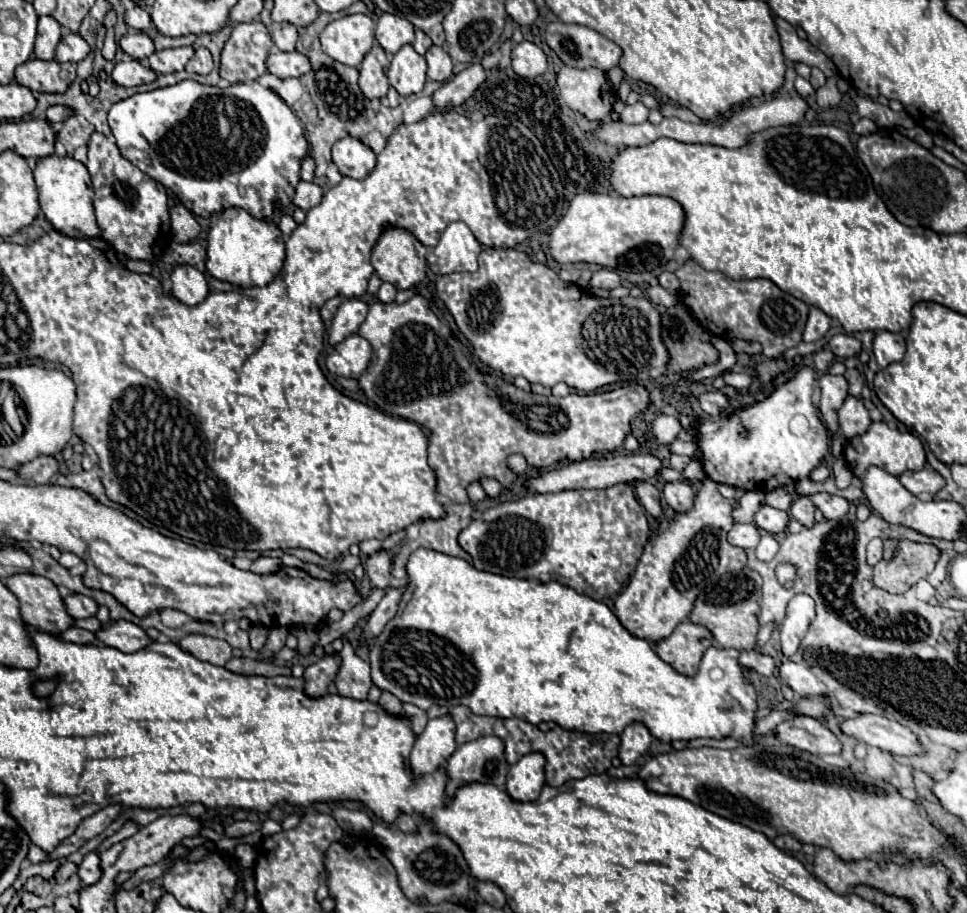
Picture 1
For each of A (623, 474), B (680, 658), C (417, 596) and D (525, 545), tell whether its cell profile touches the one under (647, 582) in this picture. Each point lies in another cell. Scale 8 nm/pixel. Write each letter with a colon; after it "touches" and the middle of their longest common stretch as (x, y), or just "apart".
A: apart
B: touches (672, 630)
C: touches (628, 629)
D: touches (636, 565)

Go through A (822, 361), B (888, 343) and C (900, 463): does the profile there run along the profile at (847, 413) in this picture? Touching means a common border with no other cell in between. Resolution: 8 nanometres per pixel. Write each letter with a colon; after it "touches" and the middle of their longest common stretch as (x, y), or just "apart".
A: apart
B: apart
C: touches (860, 433)

